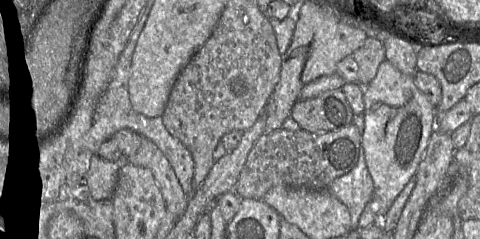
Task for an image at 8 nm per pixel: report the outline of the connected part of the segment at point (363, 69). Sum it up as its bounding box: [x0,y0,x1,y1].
[352,38,385,86]

